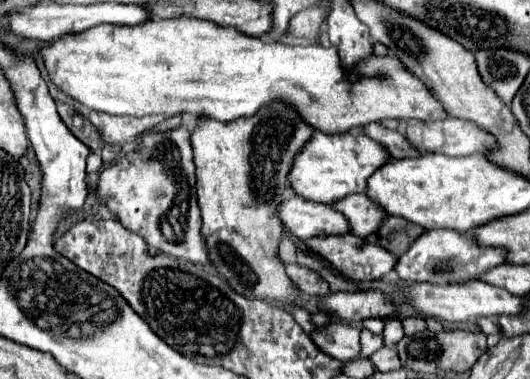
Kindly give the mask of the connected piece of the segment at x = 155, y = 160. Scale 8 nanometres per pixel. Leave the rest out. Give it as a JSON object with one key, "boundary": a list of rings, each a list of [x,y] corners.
{"boundary":[[[186,128],[168,130],[164,134],[148,134],[142,138],[140,150],[128,152],[124,158],[116,160],[114,166],[102,170],[98,182],[100,198],[118,222],[126,230],[140,234],[148,246],[196,264],[210,264],[208,246],[200,232],[202,216],[196,198],[194,172],[196,164],[190,132]]]}

